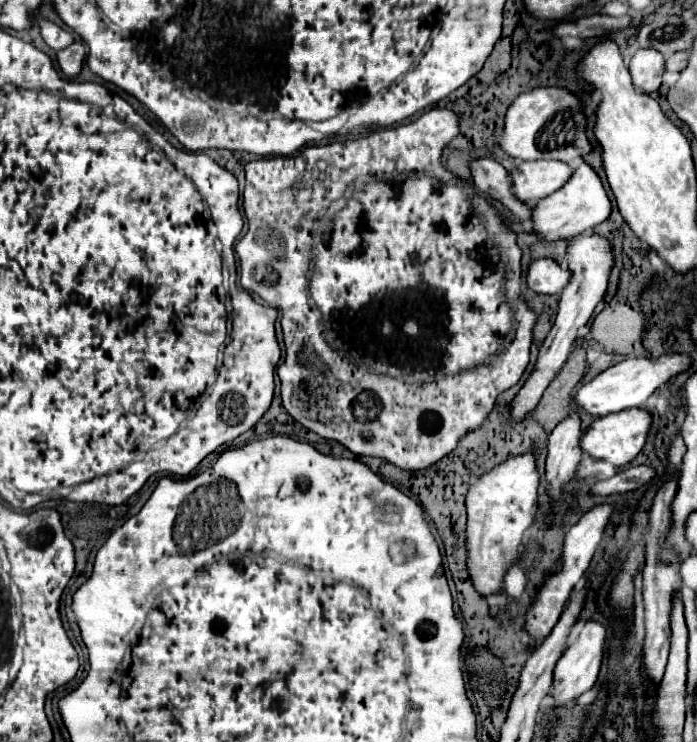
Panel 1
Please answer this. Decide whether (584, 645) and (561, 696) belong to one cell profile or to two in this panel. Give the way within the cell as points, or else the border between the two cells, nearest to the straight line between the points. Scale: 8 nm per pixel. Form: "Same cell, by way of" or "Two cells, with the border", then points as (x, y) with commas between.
Same cell, by way of (566, 672), (565, 693)

